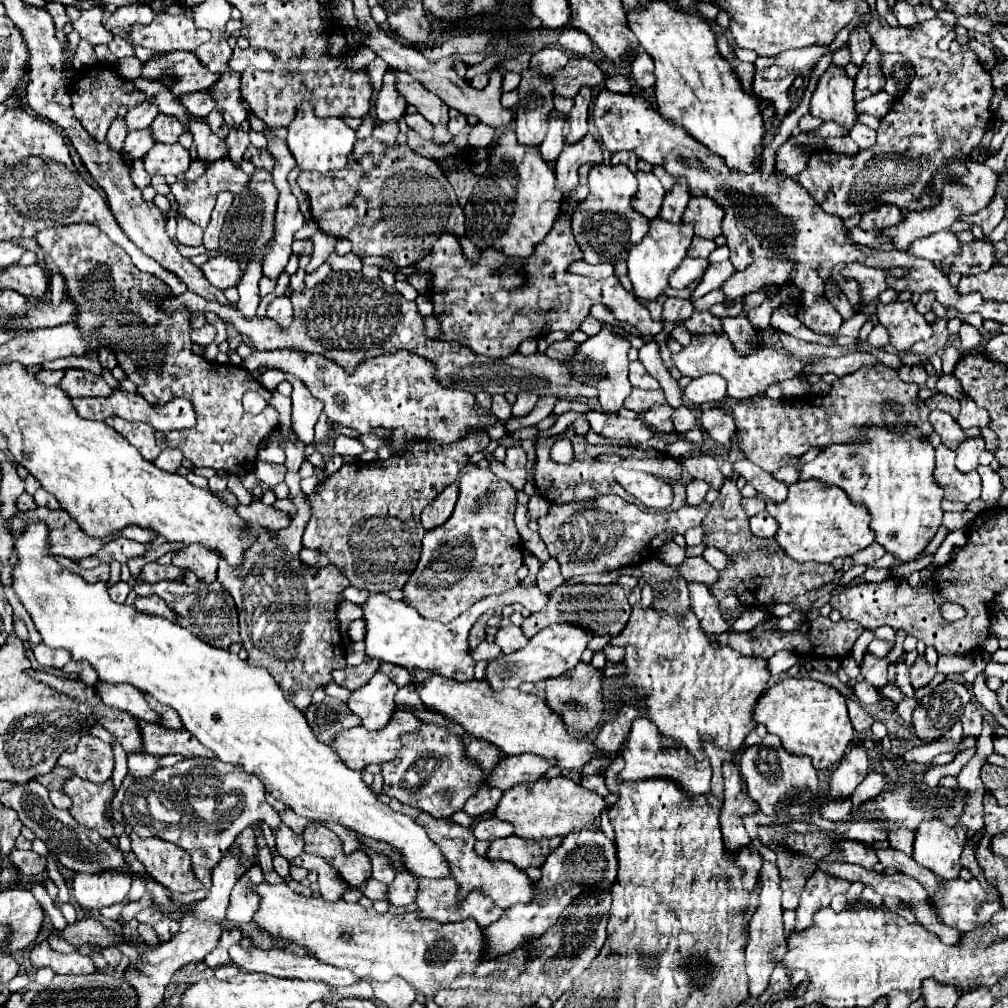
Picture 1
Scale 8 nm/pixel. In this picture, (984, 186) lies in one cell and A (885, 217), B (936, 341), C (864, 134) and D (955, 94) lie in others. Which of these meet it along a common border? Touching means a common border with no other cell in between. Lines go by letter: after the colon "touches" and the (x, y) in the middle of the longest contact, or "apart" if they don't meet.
A: touches (900, 221)
B: apart
C: apart
D: touches (935, 189)

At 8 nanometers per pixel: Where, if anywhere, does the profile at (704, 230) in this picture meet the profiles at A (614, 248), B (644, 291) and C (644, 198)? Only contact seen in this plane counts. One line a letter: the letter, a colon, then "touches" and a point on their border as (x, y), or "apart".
A: apart
B: touches (690, 224)
C: apart

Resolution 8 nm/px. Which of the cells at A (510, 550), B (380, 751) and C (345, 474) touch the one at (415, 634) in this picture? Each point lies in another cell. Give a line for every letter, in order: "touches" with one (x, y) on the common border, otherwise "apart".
A: touches (460, 613)
B: apart
C: touches (379, 592)

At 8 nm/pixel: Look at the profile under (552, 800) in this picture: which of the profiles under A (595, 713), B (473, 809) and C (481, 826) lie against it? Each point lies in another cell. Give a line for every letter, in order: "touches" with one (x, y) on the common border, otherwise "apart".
A: apart
B: touches (497, 802)
C: touches (504, 821)

